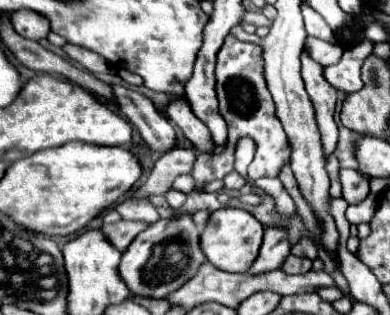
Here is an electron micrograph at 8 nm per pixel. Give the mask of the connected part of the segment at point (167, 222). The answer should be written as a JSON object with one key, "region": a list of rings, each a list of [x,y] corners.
{"region":[[[182,213],[180,217],[160,219],[148,229],[144,229],[122,253],[120,275],[126,281],[128,289],[140,297],[166,297],[180,285],[184,285],[190,277],[194,277],[200,265],[206,261],[204,253],[198,245],[200,229],[192,221],[190,213]]]}

